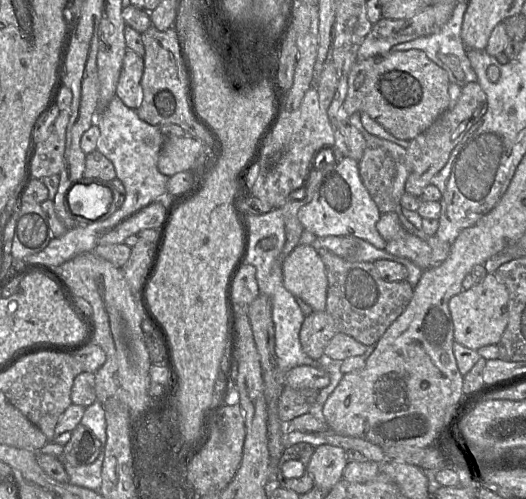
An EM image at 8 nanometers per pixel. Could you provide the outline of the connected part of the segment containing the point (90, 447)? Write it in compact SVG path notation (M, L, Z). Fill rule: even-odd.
M81 423L72 431L69 442L64 446L60 459L70 465L87 465L93 463L99 456L100 440L88 427Z

